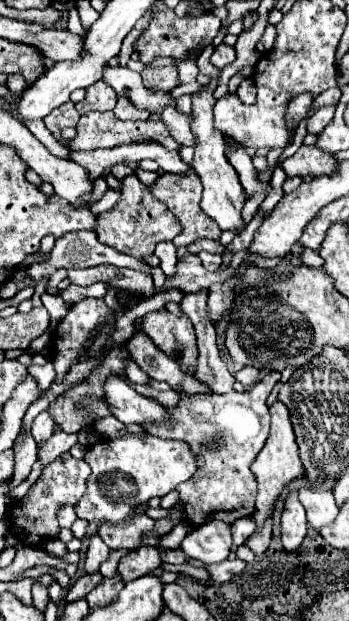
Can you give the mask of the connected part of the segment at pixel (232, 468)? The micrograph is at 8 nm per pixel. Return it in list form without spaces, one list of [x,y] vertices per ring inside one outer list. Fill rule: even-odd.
[[[271,372],[241,394],[181,394],[179,406],[173,408],[173,426],[143,426],[151,436],[189,442],[191,450],[197,454],[197,472],[177,488],[179,506],[185,510],[185,520],[189,524],[201,526],[211,520],[225,520],[231,524],[237,518],[253,514],[257,478],[251,472],[251,462],[267,440],[269,408],[265,400],[279,378],[279,372]]]

